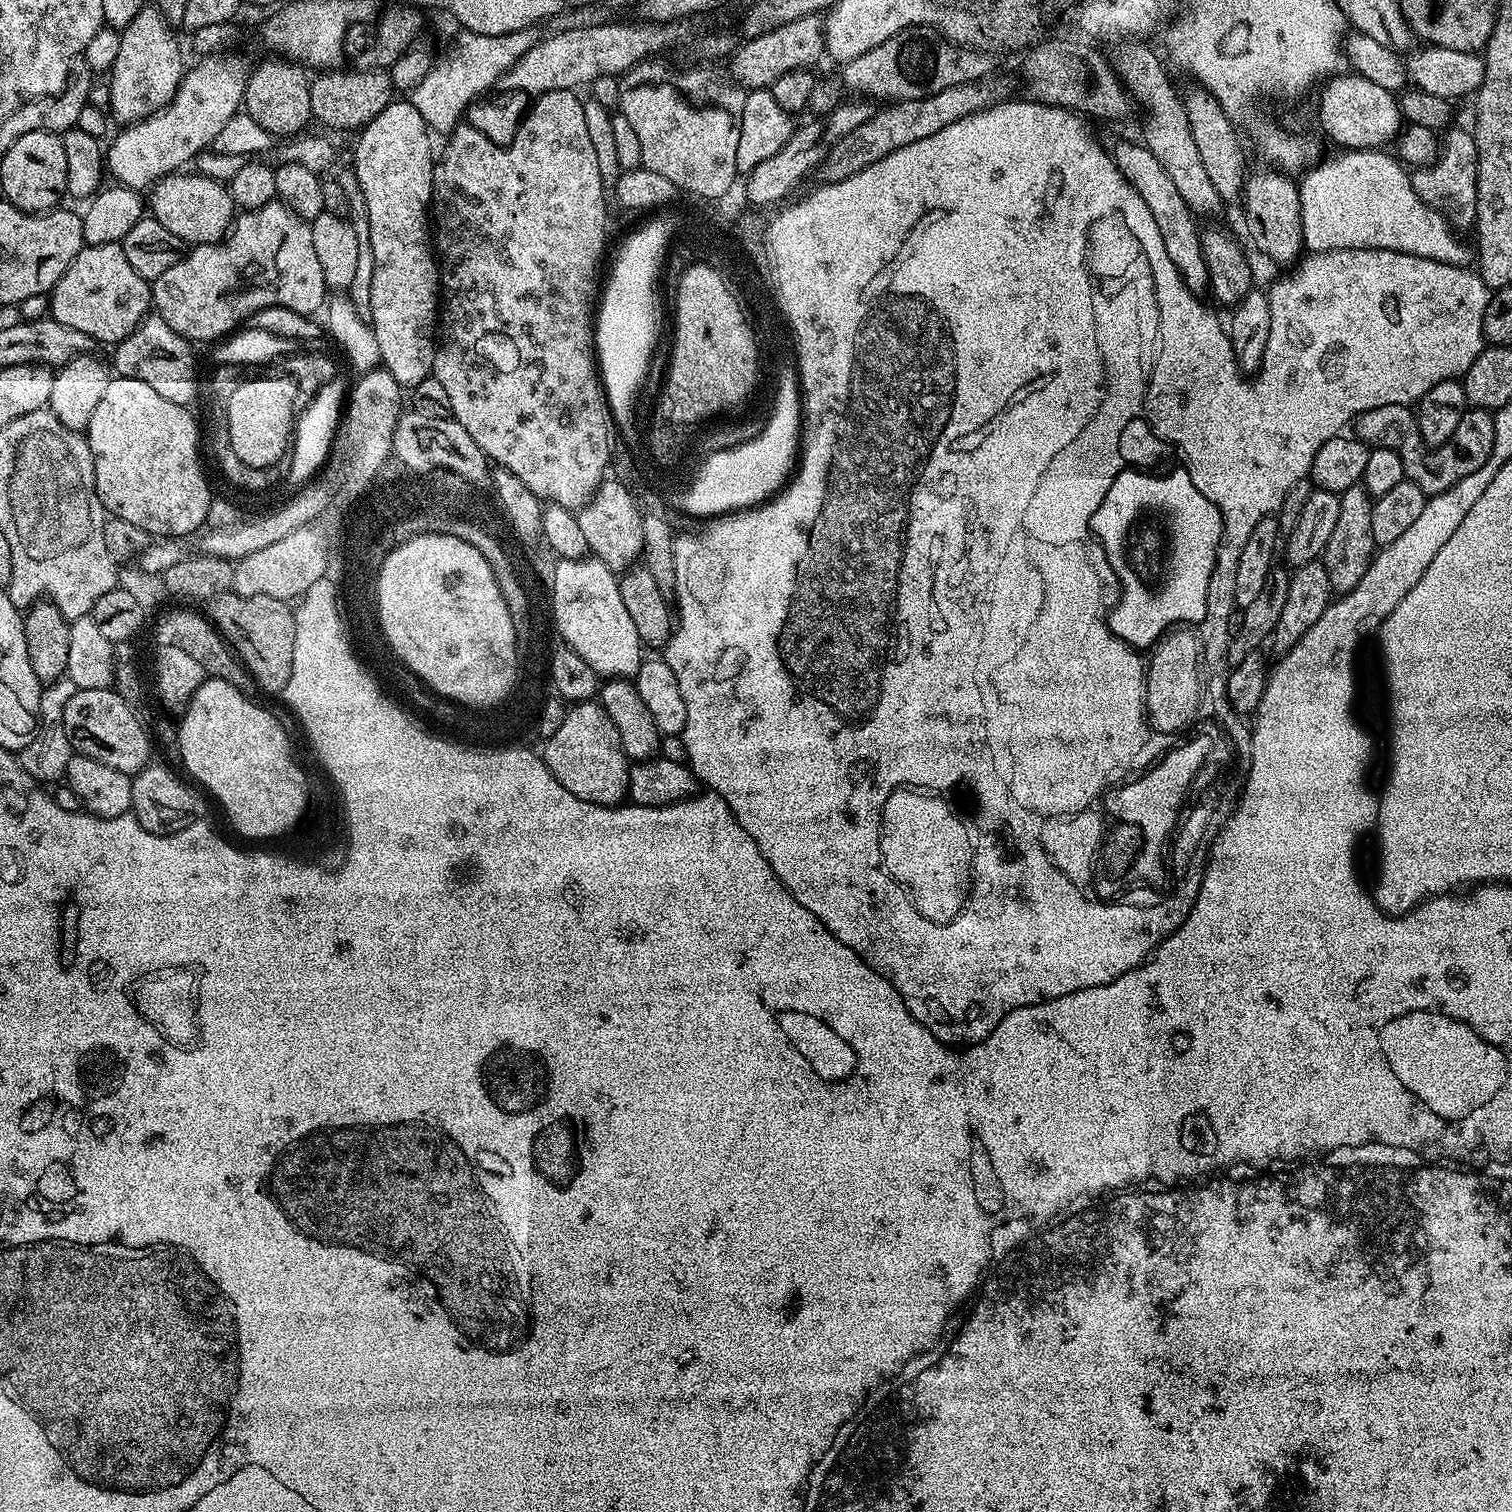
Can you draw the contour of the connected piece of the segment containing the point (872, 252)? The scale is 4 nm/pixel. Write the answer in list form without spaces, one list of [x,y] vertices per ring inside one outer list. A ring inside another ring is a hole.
[[[1012,98],[1007,102],[997,102],[992,108],[974,112],[971,116],[964,116],[958,122],[938,130],[938,134],[930,134],[930,138],[922,138],[919,142],[910,142],[908,146],[902,146],[898,150],[886,154],[881,160],[858,170],[853,176],[846,177],[845,180],[821,183],[821,188],[814,189],[809,196],[802,197],[797,204],[792,204],[789,208],[782,209],[777,216],[773,215],[771,217],[772,253],[770,255],[772,255],[772,264],[774,268],[780,268],[782,304],[788,308],[790,322],[795,322],[798,334],[796,360],[798,361],[798,379],[802,401],[802,447],[798,452],[798,467],[791,479],[787,481],[786,486],[775,493],[774,498],[765,502],[760,509],[745,508],[743,511],[737,511],[735,515],[725,514],[719,518],[709,519],[705,523],[708,525],[697,536],[692,532],[679,533],[674,542],[674,586],[672,592],[674,597],[676,596],[674,612],[678,617],[678,623],[673,627],[672,635],[669,636],[667,644],[662,649],[662,659],[668,663],[670,670],[674,670],[674,678],[678,682],[678,694],[682,694],[682,702],[684,703],[682,739],[688,755],[688,767],[692,769],[697,781],[704,783],[705,780],[708,783],[705,785],[724,799],[726,806],[742,826],[742,830],[746,830],[746,834],[750,834],[750,838],[754,838],[762,858],[766,858],[766,862],[772,867],[776,877],[783,882],[785,890],[807,912],[814,914],[814,918],[818,918],[822,922],[822,926],[826,926],[826,930],[831,936],[838,938],[838,942],[842,942],[847,948],[854,950],[854,954],[858,954],[860,959],[866,961],[873,970],[886,977],[903,998],[904,1004],[908,1007],[908,1013],[919,1024],[926,1026],[933,1032],[938,1040],[949,1046],[967,1046],[982,1042],[995,1030],[998,1022],[1002,1022],[1004,1015],[1007,1012],[1013,1012],[1016,1008],[1030,1006],[1031,1004],[1042,1004],[1054,998],[1062,998],[1066,994],[1074,994],[1078,990],[1086,990],[1087,988],[1114,982],[1122,974],[1126,974],[1143,964],[1152,955],[1153,950],[1162,943],[1164,937],[1170,935],[1184,921],[1185,916],[1188,915],[1189,905],[1187,903],[1172,903],[1175,902],[1176,896],[1185,894],[1190,878],[1193,879],[1193,869],[1190,865],[1193,860],[1190,856],[1192,848],[1196,848],[1196,840],[1200,840],[1200,832],[1204,832],[1204,820],[1208,820],[1208,812],[1212,812],[1216,804],[1234,804],[1236,808],[1232,812],[1236,812],[1238,815],[1242,814],[1245,799],[1253,789],[1250,784],[1252,748],[1255,746],[1254,734],[1260,725],[1260,704],[1264,701],[1264,696],[1267,695],[1268,684],[1271,684],[1272,676],[1276,675],[1276,668],[1280,668],[1280,664],[1300,648],[1300,644],[1304,643],[1306,634],[1306,631],[1300,632],[1296,640],[1285,645],[1284,648],[1280,648],[1278,633],[1280,618],[1283,616],[1283,611],[1280,611],[1268,631],[1260,633],[1260,636],[1252,636],[1252,639],[1246,638],[1245,625],[1248,621],[1249,611],[1246,606],[1241,606],[1237,600],[1234,600],[1226,610],[1227,617],[1223,631],[1225,633],[1224,648],[1220,649],[1219,657],[1212,661],[1212,666],[1216,669],[1214,681],[1216,693],[1212,695],[1212,700],[1216,700],[1216,704],[1212,704],[1212,720],[1216,720],[1216,728],[1220,728],[1220,732],[1224,732],[1224,748],[1228,748],[1228,756],[1224,756],[1224,764],[1220,764],[1220,772],[1216,772],[1216,780],[1200,780],[1200,784],[1212,784],[1212,788],[1208,788],[1208,792],[1192,792],[1192,788],[1184,788],[1184,796],[1164,796],[1164,800],[1136,800],[1136,796],[1132,796],[1132,800],[1124,800],[1124,773],[1126,768],[1129,764],[1140,760],[1142,754],[1148,752],[1152,743],[1156,741],[1156,736],[1152,736],[1152,732],[1148,732],[1148,728],[1144,728],[1145,717],[1140,716],[1140,712],[1144,712],[1144,684],[1141,683],[1141,659],[1139,657],[1141,649],[1130,644],[1126,638],[1122,638],[1122,634],[1118,634],[1108,624],[1108,620],[1106,620],[1108,604],[1130,604],[1130,612],[1132,612],[1130,620],[1134,620],[1136,616],[1146,620],[1146,626],[1136,624],[1136,620],[1134,620],[1134,632],[1130,632],[1130,634],[1132,636],[1134,634],[1144,634],[1144,638],[1148,638],[1148,636],[1158,637],[1158,630],[1164,628],[1164,624],[1168,624],[1168,620],[1180,620],[1180,616],[1184,616],[1184,620],[1192,620],[1192,612],[1204,612],[1204,608],[1192,608],[1192,604],[1188,604],[1188,588],[1192,588],[1192,584],[1196,584],[1196,596],[1204,596],[1204,584],[1210,584],[1208,568],[1214,568],[1217,550],[1222,550],[1224,556],[1232,554],[1234,560],[1239,560],[1242,555],[1241,551],[1246,547],[1247,539],[1254,532],[1254,528],[1258,526],[1258,522],[1267,516],[1279,513],[1286,494],[1290,494],[1290,486],[1294,486],[1294,482],[1305,479],[1311,473],[1314,454],[1334,435],[1332,424],[1344,424],[1348,419],[1351,421],[1353,418],[1359,417],[1361,412],[1371,408],[1390,406],[1392,403],[1388,401],[1388,396],[1413,396],[1416,401],[1420,401],[1424,392],[1430,390],[1432,384],[1438,383],[1442,378],[1463,377],[1465,371],[1474,362],[1474,358],[1478,358],[1478,354],[1483,352],[1486,347],[1482,318],[1486,314],[1490,289],[1486,281],[1480,277],[1479,271],[1468,266],[1459,268],[1458,266],[1436,262],[1430,258],[1420,258],[1414,254],[1404,254],[1385,248],[1333,248],[1330,252],[1314,252],[1305,255],[1291,269],[1293,272],[1289,276],[1282,277],[1273,288],[1270,288],[1268,301],[1270,302],[1272,317],[1270,318],[1270,338],[1266,342],[1266,350],[1264,351],[1264,363],[1256,369],[1251,378],[1245,375],[1240,363],[1236,362],[1232,364],[1232,376],[1228,376],[1228,380],[1212,380],[1212,384],[1216,384],[1216,388],[1212,388],[1212,392],[1220,392],[1220,388],[1224,388],[1224,396],[1228,396],[1228,400],[1224,400],[1224,396],[1208,396],[1208,388],[1196,388],[1196,392],[1204,392],[1204,396],[1176,396],[1176,392],[1180,392],[1180,388],[1176,388],[1176,364],[1172,364],[1172,360],[1180,360],[1180,356],[1220,356],[1226,351],[1226,345],[1220,341],[1220,336],[1212,336],[1212,328],[1208,328],[1208,324],[1200,324],[1200,320],[1188,320],[1188,316],[1180,316],[1180,312],[1172,312],[1172,308],[1164,308],[1164,300],[1160,300],[1160,280],[1156,280],[1154,275],[1149,249],[1143,240],[1136,239],[1135,234],[1137,224],[1149,225],[1151,223],[1150,210],[1143,206],[1138,207],[1138,197],[1135,189],[1130,187],[1128,179],[1117,170],[1109,149],[1107,147],[1103,148],[1092,137],[1091,130],[1084,125],[1084,122],[1086,120],[1083,115],[1067,108],[1058,108],[1055,104],[1042,104],[1027,98],[1021,98],[1021,100]],[[1135,392],[1140,396],[1148,396],[1142,401],[1142,407],[1148,412],[1144,416],[1144,424],[1148,424],[1148,432],[1152,432],[1152,436],[1156,436],[1156,440],[1164,440],[1164,448],[1168,448],[1169,458],[1180,455],[1180,460],[1184,463],[1185,469],[1172,468],[1166,470],[1167,467],[1162,466],[1157,460],[1152,460],[1152,464],[1120,464],[1120,468],[1116,468],[1114,476],[1108,476],[1108,468],[1112,468],[1112,464],[1108,464],[1108,448],[1112,448],[1112,444],[1104,444],[1103,432],[1092,423],[1096,419],[1098,419],[1097,421],[1101,419],[1102,409],[1106,402],[1127,401],[1130,398],[1127,396],[1132,396]],[[1168,392],[1172,392],[1172,404],[1168,404],[1168,400],[1164,400],[1164,396],[1168,396]],[[1000,498],[1004,498],[1003,530],[1000,529]],[[900,500],[906,500],[906,502],[912,504],[910,524],[900,524]],[[1142,506],[1144,508],[1146,506],[1160,508],[1160,510],[1168,512],[1170,518],[1174,518],[1174,524],[1172,524],[1172,532],[1174,532],[1174,536],[1172,536],[1174,570],[1168,576],[1166,592],[1160,598],[1146,596],[1146,592],[1136,582],[1130,582],[1128,590],[1126,590],[1124,580],[1120,578],[1120,574],[1112,566],[1112,564],[1118,564],[1118,556],[1124,556],[1124,536],[1140,522],[1140,516],[1136,516],[1130,508],[1142,508]],[[956,542],[962,542],[972,552],[976,552],[978,556],[984,558],[986,570],[988,570],[988,580],[990,580],[990,590],[980,600],[964,604],[964,626],[950,637],[968,638],[968,644],[962,650],[962,665],[960,666],[961,671],[968,672],[968,680],[944,680],[944,671],[946,671],[944,655],[942,654],[944,639],[942,633],[940,633],[940,624],[936,624],[936,608],[940,608],[940,588],[932,588],[932,572],[924,572],[924,550],[936,550],[938,546],[952,548]],[[1248,660],[1254,660],[1254,666],[1256,666],[1256,674],[1252,678],[1252,686],[1250,687],[1250,690],[1254,690],[1252,696],[1255,703],[1253,710],[1250,712],[1240,710],[1234,704],[1232,694],[1230,694],[1232,676],[1238,674],[1240,670],[1244,670]],[[957,781],[966,782],[968,789],[975,789],[986,794],[996,783],[996,796],[1000,799],[1000,816],[1012,827],[1012,830],[1008,826],[1002,827],[1000,836],[1002,839],[1008,840],[1013,832],[1016,835],[1016,849],[1012,852],[1013,858],[1020,859],[1022,863],[1026,864],[1030,858],[1026,854],[1022,855],[1022,852],[1029,852],[1034,863],[1030,862],[1024,866],[1016,867],[1012,864],[1003,864],[1000,861],[1004,856],[1003,850],[1000,849],[1000,840],[996,837],[996,834],[989,834],[986,843],[982,845],[984,850],[982,860],[977,864],[979,871],[977,872],[977,883],[974,886],[974,895],[972,901],[970,901],[970,906],[963,911],[957,922],[951,923],[950,926],[932,927],[931,923],[924,924],[923,921],[917,920],[917,915],[913,913],[912,908],[909,908],[904,897],[901,896],[898,886],[884,881],[881,871],[878,870],[879,830],[875,812],[880,800],[884,799],[884,795],[889,792],[888,788],[890,787],[915,782],[946,786],[947,784],[956,784]]]

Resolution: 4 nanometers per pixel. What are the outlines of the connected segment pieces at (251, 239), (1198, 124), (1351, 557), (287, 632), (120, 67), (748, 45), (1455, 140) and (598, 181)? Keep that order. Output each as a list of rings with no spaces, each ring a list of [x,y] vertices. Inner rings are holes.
[[[276,198],[261,208],[241,211],[233,219],[232,227],[226,235],[215,244],[189,247],[180,260],[170,266],[170,270],[162,270],[162,274],[151,281],[150,287],[151,307],[155,315],[162,317],[170,330],[189,342],[219,341],[235,333],[247,316],[255,317],[264,308],[284,307],[302,316],[311,317],[326,304],[322,266],[318,263],[318,253],[314,250],[311,223]]]
[[[1192,86],[1188,93],[1186,91],[1183,93],[1182,99],[1186,118],[1190,118],[1190,134],[1194,134],[1194,143],[1198,146],[1198,155],[1206,166],[1206,174],[1210,177],[1210,183],[1214,185],[1214,190],[1218,190],[1221,201],[1239,201],[1244,191],[1246,167],[1244,168],[1244,148],[1240,145],[1240,136],[1236,133],[1235,126],[1232,125],[1235,124],[1233,117],[1228,116],[1226,110],[1222,110],[1220,103],[1202,87]]]
[[[1363,483],[1350,486],[1339,493],[1338,522],[1334,525],[1334,534],[1330,534],[1330,542],[1326,542],[1322,553],[1322,563],[1326,566],[1326,574],[1330,578],[1333,593],[1343,594],[1352,592],[1354,586],[1360,584],[1362,574],[1372,565],[1378,551],[1374,542],[1374,529],[1370,523],[1373,497],[1368,495]]]
[[[227,590],[217,593],[207,601],[206,615],[216,625],[224,643],[236,653],[248,670],[255,687],[268,692],[283,693],[294,666],[294,626],[296,614],[286,600],[269,596],[243,596]]]
[[[146,6],[134,14],[128,27],[120,32],[120,45],[118,46],[118,58],[114,58],[114,66],[110,70],[110,116],[113,121],[121,120],[121,125],[127,126],[137,120],[143,120],[145,116],[152,115],[165,108],[174,98],[174,94],[180,85],[180,79],[184,77],[186,63],[184,56],[180,53],[180,44],[172,32],[169,22],[162,18],[162,14],[155,6]]]
[[[819,15],[794,18],[794,22],[786,22],[774,30],[761,36],[754,36],[743,41],[745,44],[731,53],[731,79],[745,90],[758,88],[771,89],[772,84],[790,70],[798,68],[811,69],[812,63],[819,56],[825,55],[824,26]]]
[[[1452,126],[1443,133],[1440,151],[1435,160],[1430,164],[1417,168],[1411,173],[1412,188],[1432,208],[1439,208],[1440,213],[1448,217],[1448,223],[1457,229],[1471,229],[1476,223],[1476,175],[1478,174],[1478,150],[1476,137],[1471,131]]]
[[[550,90],[535,97],[509,145],[496,145],[478,129],[457,126],[452,129],[444,149],[439,149],[432,165],[432,202],[430,216],[434,221],[434,252],[440,269],[440,307],[438,309],[438,343],[432,375],[442,382],[450,398],[452,416],[466,426],[466,434],[478,442],[484,455],[499,467],[510,470],[541,501],[561,504],[579,510],[592,499],[601,480],[605,479],[608,463],[612,460],[614,423],[608,407],[607,394],[598,371],[597,353],[594,351],[594,316],[586,316],[586,308],[594,308],[590,294],[588,272],[590,268],[580,254],[580,240],[572,240],[572,224],[566,226],[566,204],[600,204],[606,199],[606,185],[598,174],[598,158],[586,131],[584,100],[572,90]]]

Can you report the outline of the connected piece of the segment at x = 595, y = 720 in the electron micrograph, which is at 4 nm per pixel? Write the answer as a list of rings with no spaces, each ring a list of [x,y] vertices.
[[[595,699],[576,702],[565,711],[558,730],[543,741],[544,765],[558,778],[570,794],[591,804],[616,806],[628,794],[628,770],[630,761],[622,750],[618,738],[618,726],[610,722],[610,714]]]

